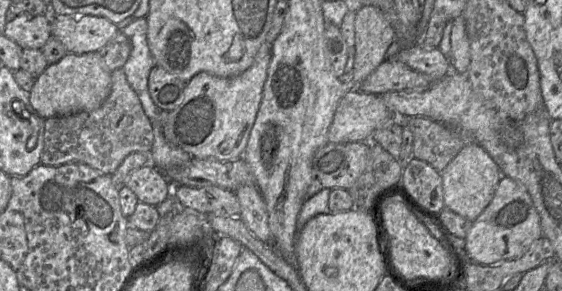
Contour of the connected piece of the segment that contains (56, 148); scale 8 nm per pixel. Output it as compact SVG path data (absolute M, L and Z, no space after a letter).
M118 68L111 72L111 90L100 107L44 120L44 146L40 163L46 166L83 163L103 174L112 175L131 153L149 154L153 141L152 124L124 71Z

